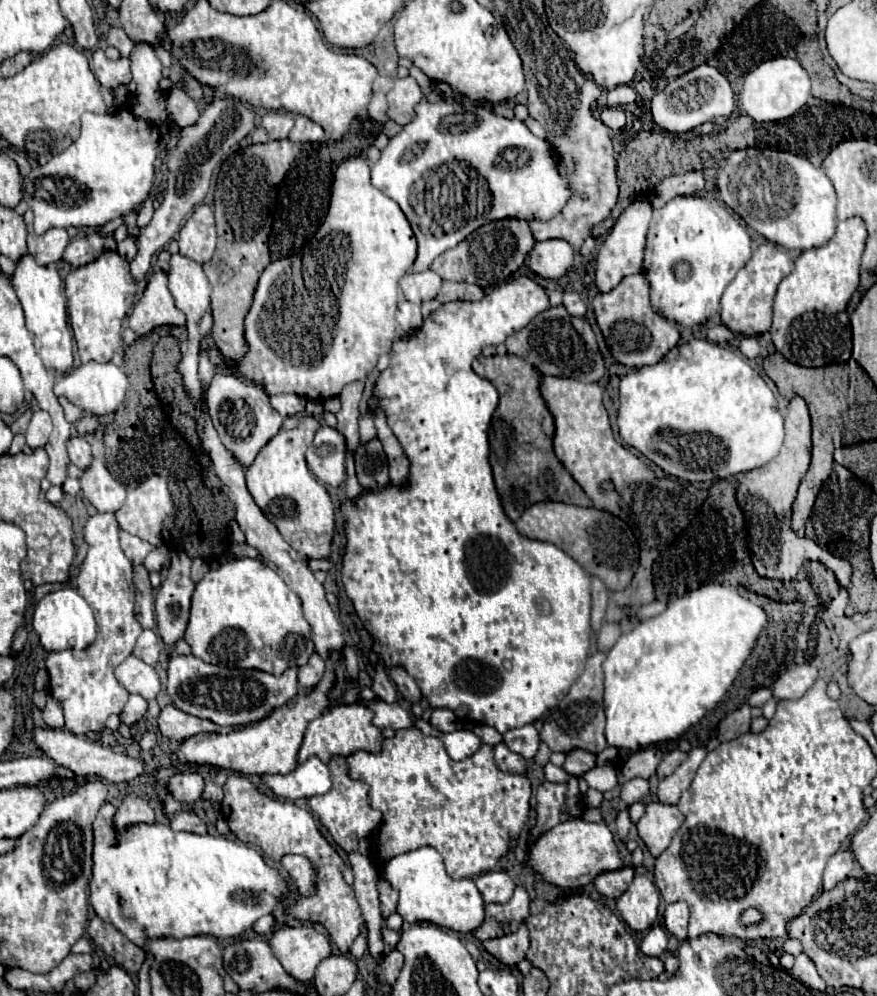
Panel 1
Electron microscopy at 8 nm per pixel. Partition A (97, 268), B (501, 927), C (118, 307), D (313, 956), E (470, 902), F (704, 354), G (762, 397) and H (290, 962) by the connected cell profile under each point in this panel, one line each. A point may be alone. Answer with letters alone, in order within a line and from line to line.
A C
B
D H
E
F G

